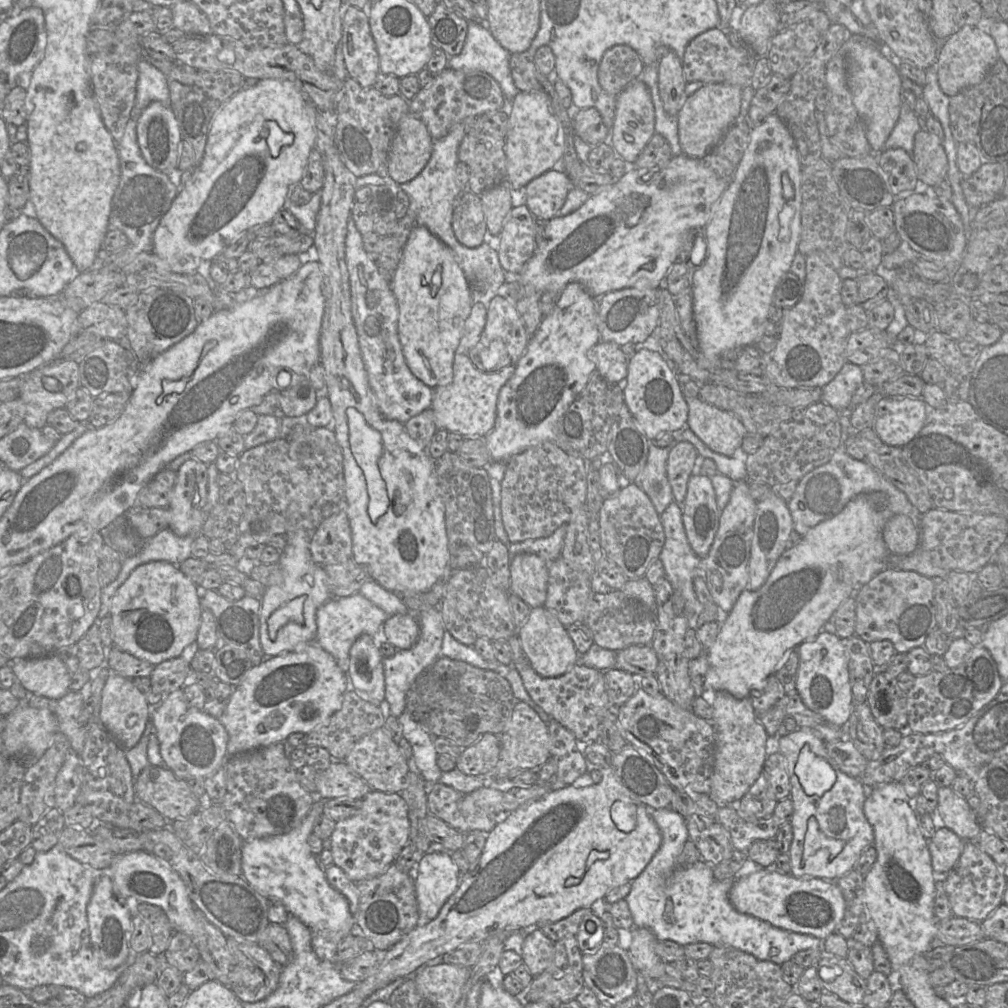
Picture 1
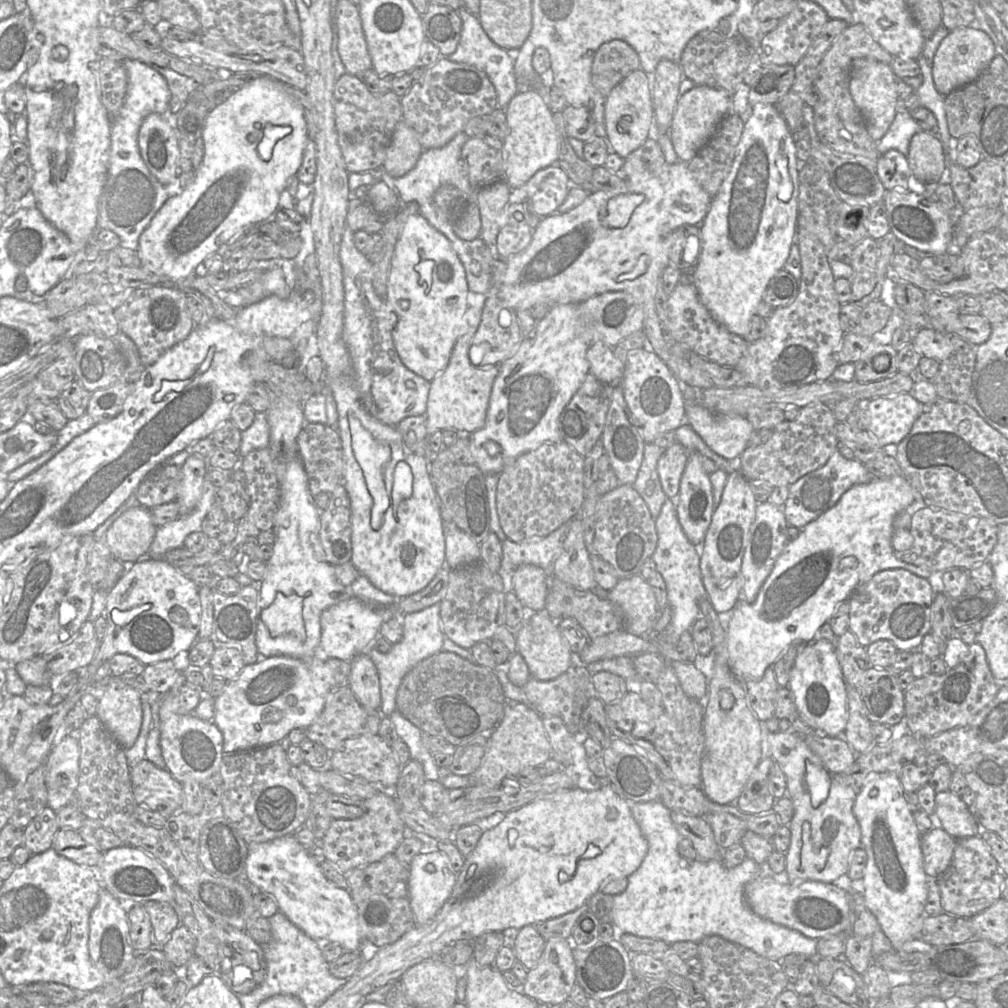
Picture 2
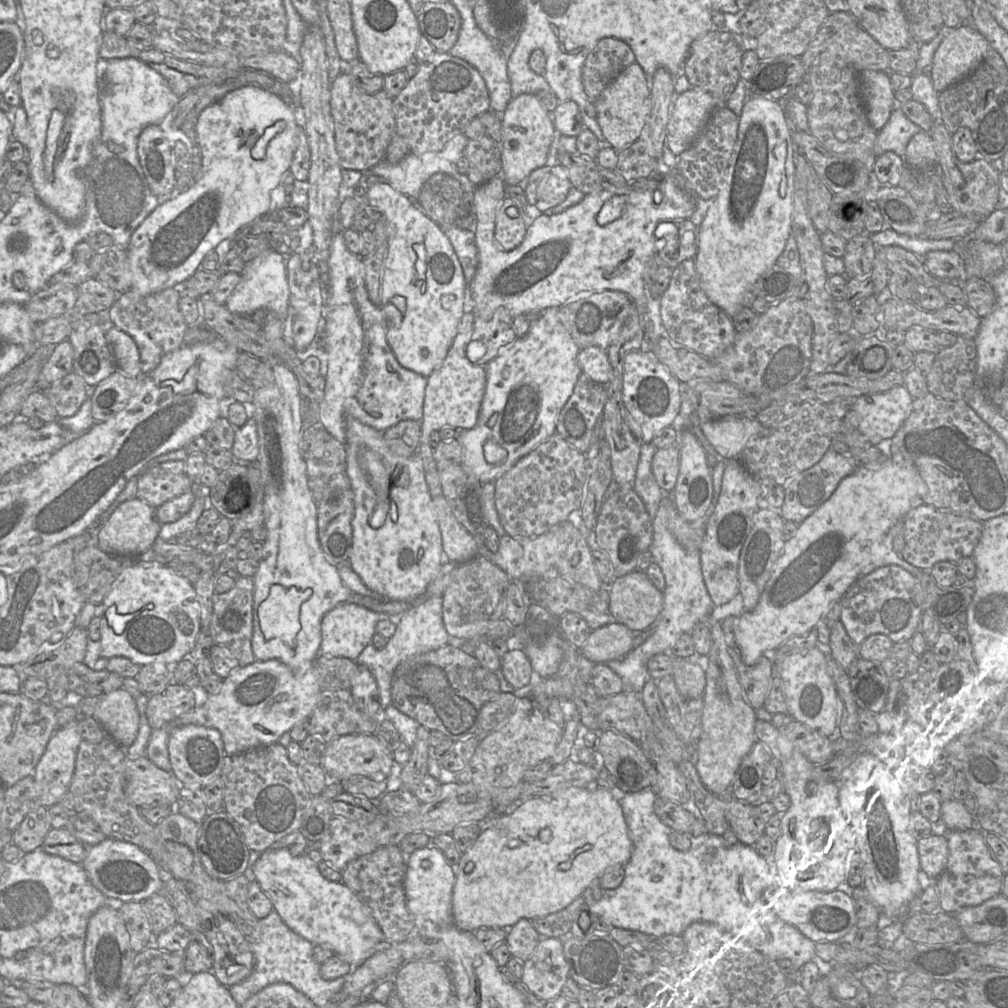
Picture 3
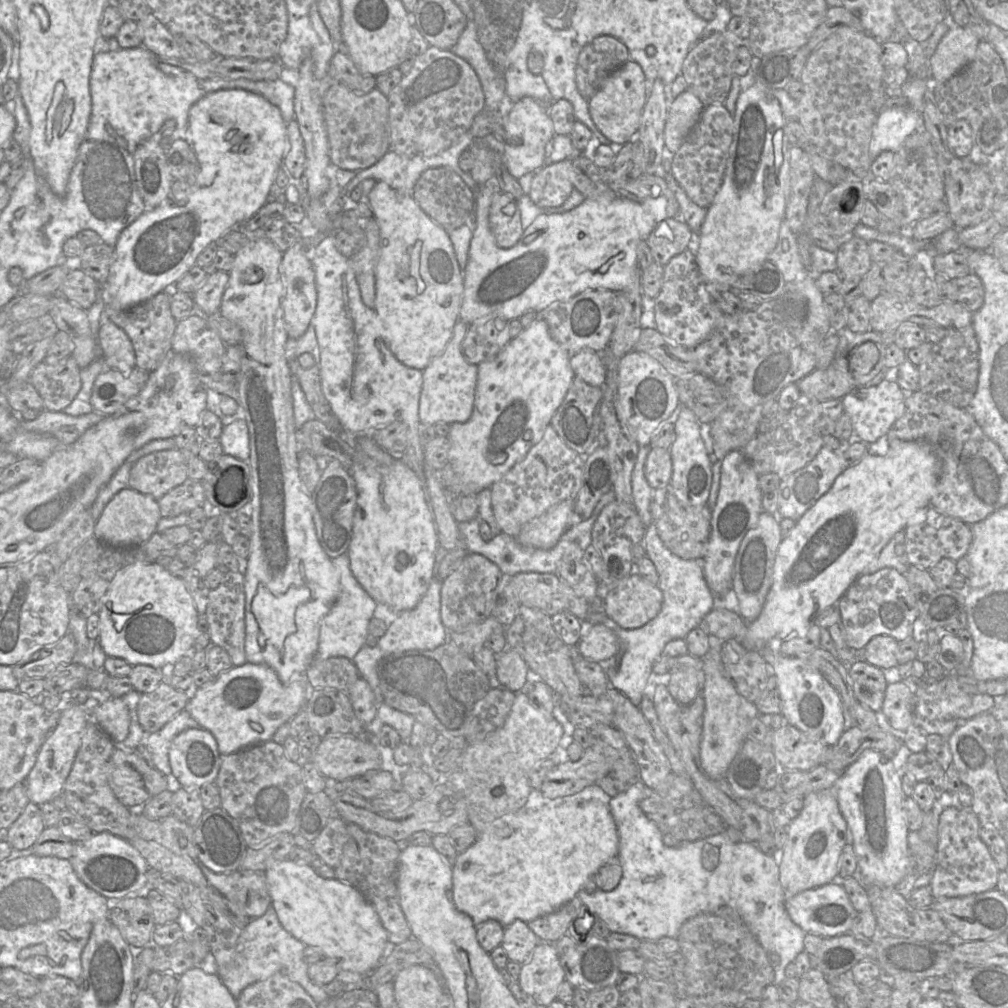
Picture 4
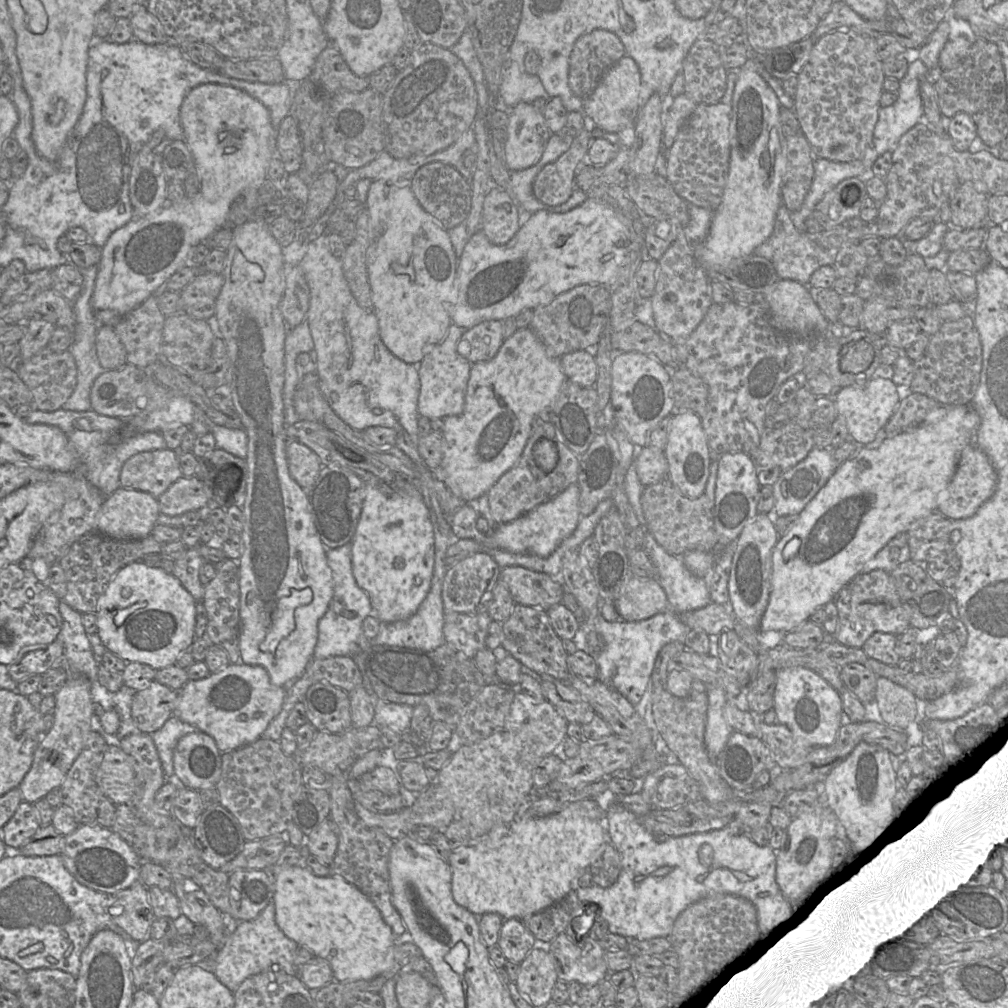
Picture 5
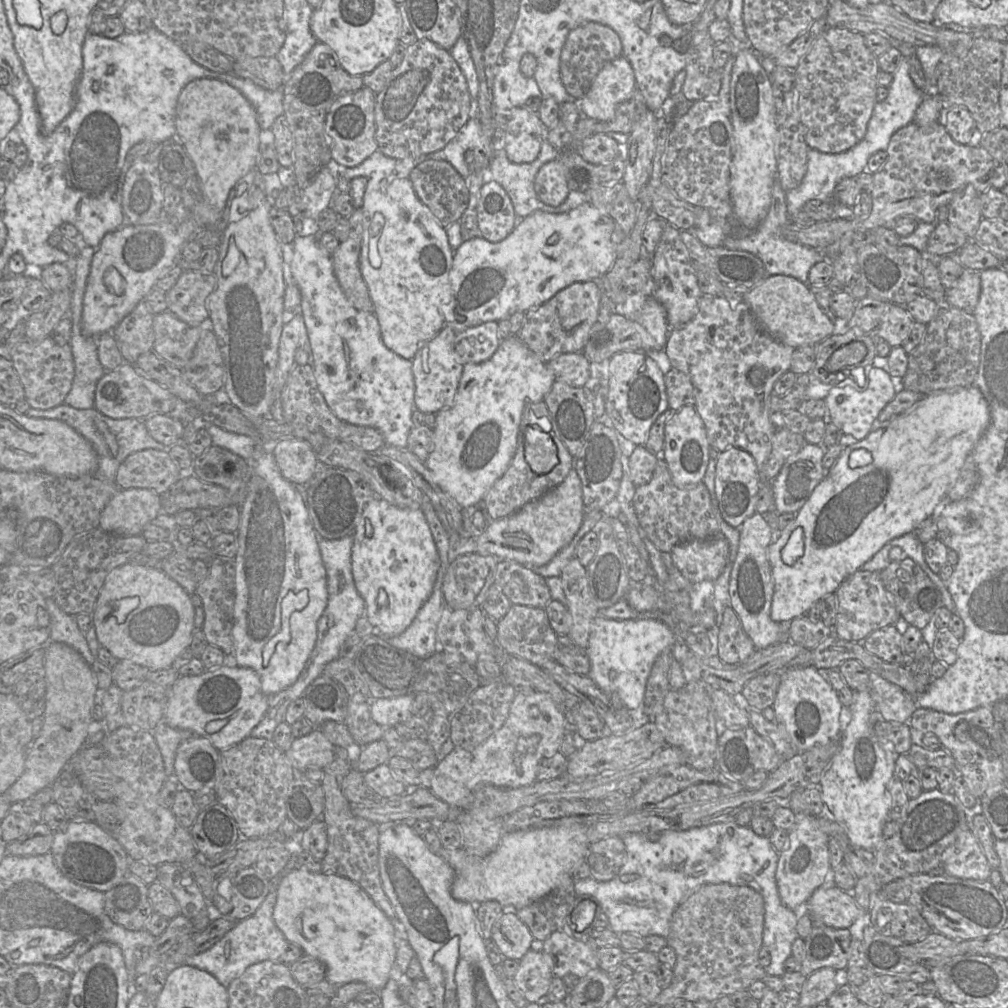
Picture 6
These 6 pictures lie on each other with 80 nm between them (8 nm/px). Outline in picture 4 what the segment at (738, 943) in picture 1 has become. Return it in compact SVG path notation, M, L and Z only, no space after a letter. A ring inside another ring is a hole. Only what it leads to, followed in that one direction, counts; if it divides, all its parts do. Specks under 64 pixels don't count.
M641 779L633 782L628 786L627 790L621 792L617 796L613 797L609 803L609 808L611 815L615 821L618 835L619 835L619 852L618 856L620 858L620 862L622 865L622 878L618 884L618 886L612 891L603 891L601 889L597 889L594 893L588 893L587 891L580 890L578 892L578 896L580 897L582 903L589 908L589 910L594 913L594 915L598 915L602 921L604 921L609 930L611 932L618 932L622 934L632 935L634 937L639 938L641 941L651 941L656 942L658 939L662 937L670 937L677 938L679 930L682 924L688 920L689 918L701 914L701 913L716 913L722 907L730 907L734 909L741 917L743 922L747 925L749 930L755 936L757 941L761 944L764 950L767 953L776 953L780 956L780 964L773 968L774 969L774 981L773 984L778 986L785 978L785 969L786 966L794 962L796 956L804 951L804 938L806 932L795 924L790 918L786 908L786 892L780 883L780 873L779 873L779 859L781 859L781 855L783 850L777 849L774 856L769 856L761 852L761 850L757 847L756 843L751 842L732 842L725 832L710 836L701 840L691 841L691 842L681 842L681 844L677 847L668 847L663 843L663 831L660 829L659 825L651 820L649 820L646 815L641 810L639 803L651 796L655 791L650 789L645 785Z

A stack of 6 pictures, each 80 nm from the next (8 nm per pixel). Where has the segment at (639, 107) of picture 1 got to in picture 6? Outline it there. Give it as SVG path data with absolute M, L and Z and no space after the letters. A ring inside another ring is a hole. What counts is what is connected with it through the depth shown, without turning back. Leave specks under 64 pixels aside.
M620 56L608 62L597 74L587 93L577 99L581 114L596 121L610 121L617 107L632 97L636 79L630 62Z

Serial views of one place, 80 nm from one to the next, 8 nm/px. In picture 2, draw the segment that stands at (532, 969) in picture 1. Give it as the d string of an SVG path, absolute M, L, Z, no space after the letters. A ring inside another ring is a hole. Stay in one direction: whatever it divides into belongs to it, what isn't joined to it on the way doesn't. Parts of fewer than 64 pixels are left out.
M526 925L519 929L512 950L516 959L529 971L537 965L545 949L546 941L534 925Z

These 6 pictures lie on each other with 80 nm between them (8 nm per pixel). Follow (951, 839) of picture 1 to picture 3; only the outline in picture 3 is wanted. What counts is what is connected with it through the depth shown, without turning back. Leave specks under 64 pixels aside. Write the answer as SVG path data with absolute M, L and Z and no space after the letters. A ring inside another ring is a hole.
M930 834L917 840L920 868L929 879L936 880L948 860L948 843L944 835Z

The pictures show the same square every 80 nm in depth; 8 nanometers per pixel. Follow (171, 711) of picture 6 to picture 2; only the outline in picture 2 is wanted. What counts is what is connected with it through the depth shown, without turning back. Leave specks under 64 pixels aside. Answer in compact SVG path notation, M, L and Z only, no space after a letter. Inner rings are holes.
M315 653L311 657L290 657L290 656L273 656L273 657L260 657L260 659L250 665L246 665L240 674L233 680L229 681L221 695L214 700L215 715L213 723L223 734L223 752L224 755L233 755L235 753L247 750L253 750L261 747L266 747L280 741L287 736L294 728L308 728L321 714L326 698L330 691L333 689L333 676L330 667L327 665L326 657L321 653Z

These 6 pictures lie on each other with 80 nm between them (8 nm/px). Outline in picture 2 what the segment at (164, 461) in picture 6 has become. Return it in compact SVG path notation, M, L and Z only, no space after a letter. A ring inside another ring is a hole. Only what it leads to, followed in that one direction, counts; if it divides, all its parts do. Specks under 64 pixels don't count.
M160 465L150 471L136 489L136 498L144 508L168 503L176 499L181 481L181 467Z

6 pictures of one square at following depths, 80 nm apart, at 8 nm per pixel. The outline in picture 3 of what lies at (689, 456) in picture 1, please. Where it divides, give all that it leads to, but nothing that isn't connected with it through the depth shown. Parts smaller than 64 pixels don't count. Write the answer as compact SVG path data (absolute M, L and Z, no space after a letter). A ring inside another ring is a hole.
M678 445L656 449L652 458L652 473L664 494L673 491L679 467L680 456Z

